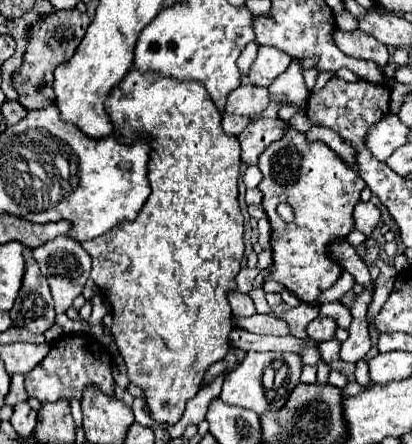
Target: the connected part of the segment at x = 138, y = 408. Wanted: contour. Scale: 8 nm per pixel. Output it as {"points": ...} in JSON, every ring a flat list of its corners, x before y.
{"points":[[136,398,132,404,132,411,135,417,135,421,139,422,146,427,157,427,161,425,155,422,148,414,144,412,145,400,141,398]]}

